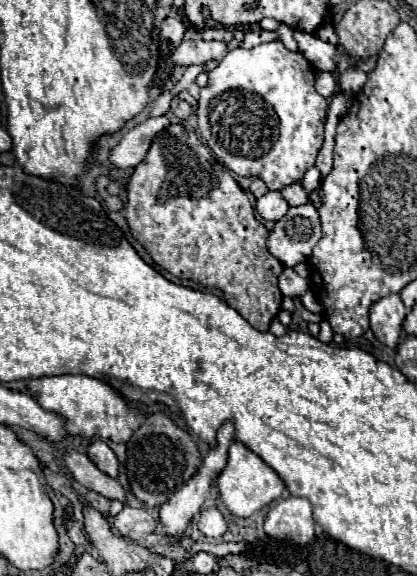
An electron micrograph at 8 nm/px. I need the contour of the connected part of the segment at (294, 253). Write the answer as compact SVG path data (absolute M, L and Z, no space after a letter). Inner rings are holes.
M312 203L290 207L290 211L274 225L268 237L268 249L284 267L296 267L306 261L312 247L320 241L320 219Z

